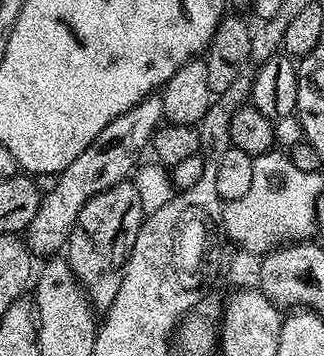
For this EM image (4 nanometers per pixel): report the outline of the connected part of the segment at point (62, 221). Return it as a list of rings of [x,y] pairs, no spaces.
[[[159,94],[147,96],[125,114],[113,118],[113,122],[109,122],[109,126],[97,134],[95,141],[65,171],[58,173],[56,180],[59,181],[48,192],[46,189],[42,193],[37,214],[33,214],[33,222],[29,222],[25,233],[28,250],[42,258],[62,253],[85,202],[89,202],[89,198],[98,192],[124,183],[136,171],[140,163],[139,155],[146,148],[148,151],[156,130],[163,123],[163,98]]]

